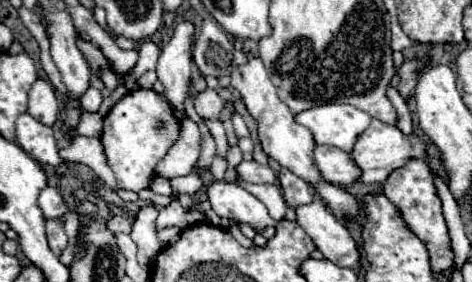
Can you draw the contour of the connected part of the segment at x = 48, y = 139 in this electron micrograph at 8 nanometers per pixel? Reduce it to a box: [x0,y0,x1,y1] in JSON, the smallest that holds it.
[16,113,76,165]

